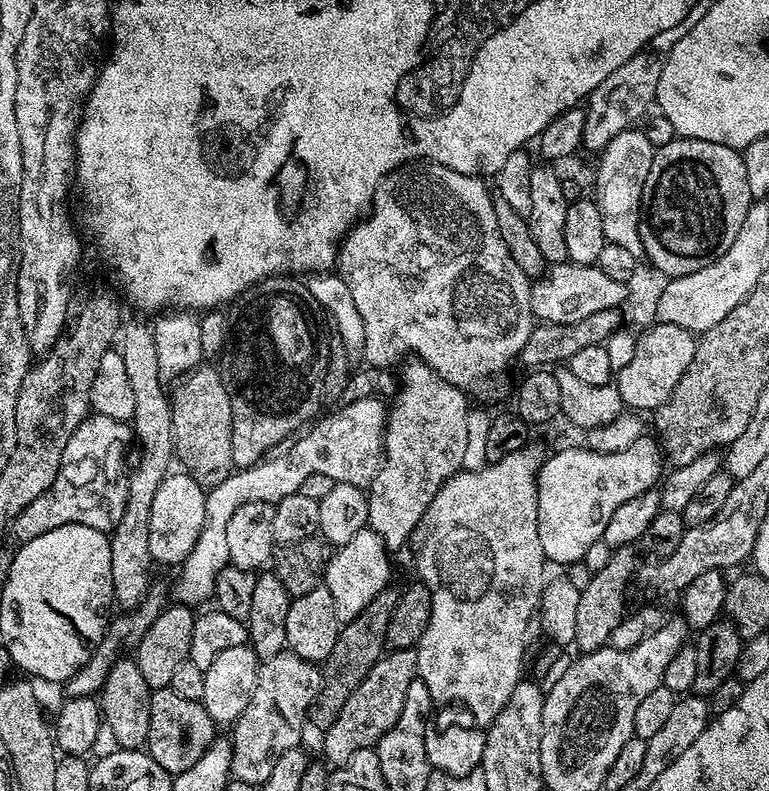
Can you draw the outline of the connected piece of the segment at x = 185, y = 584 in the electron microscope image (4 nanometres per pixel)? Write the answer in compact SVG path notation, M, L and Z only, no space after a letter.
M364 396L361 400L349 399L341 403L337 412L329 416L321 415L303 435L296 438L301 440L293 439L283 450L269 455L258 464L251 464L249 468L233 471L231 476L218 482L218 486L207 489L205 524L197 544L178 568L180 577L176 580L175 599L179 603L197 606L203 600L213 599L218 574L230 564L230 546L226 546L226 522L230 522L230 514L234 514L238 506L246 502L275 505L277 500L298 492L310 474L326 474L338 484L371 485L372 479L382 467L386 423L385 401L375 399Z

